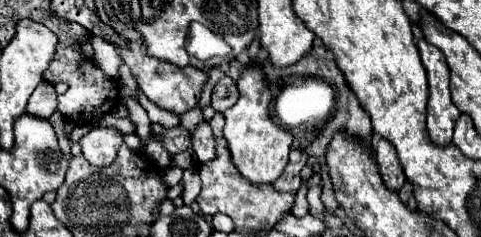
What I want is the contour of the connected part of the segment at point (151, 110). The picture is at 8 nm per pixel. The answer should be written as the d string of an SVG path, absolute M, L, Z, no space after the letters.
M139 89L138 90L138 102L146 110L149 119L152 123L159 123L165 128L170 128L181 124L179 118L176 115L169 113L168 111L161 109L155 103L151 102Z

